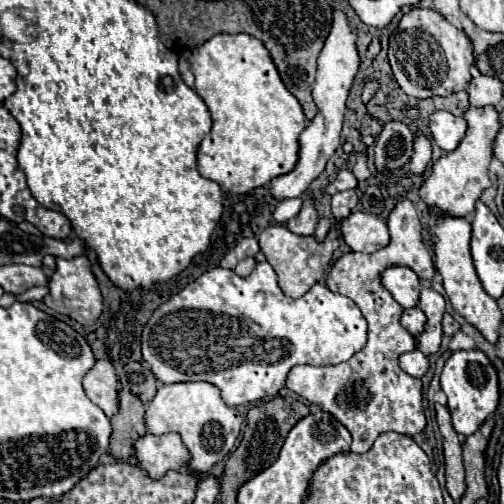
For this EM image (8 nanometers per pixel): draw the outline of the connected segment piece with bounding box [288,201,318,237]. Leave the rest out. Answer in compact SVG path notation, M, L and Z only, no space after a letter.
M306 201L304 209L298 213L298 219L290 219L290 231L296 233L296 235L314 235L314 229L316 229L316 223L318 223L318 215L316 215L316 209L312 207L312 201Z

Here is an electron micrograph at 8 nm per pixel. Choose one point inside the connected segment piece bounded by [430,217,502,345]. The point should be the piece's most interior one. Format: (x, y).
(453, 260)

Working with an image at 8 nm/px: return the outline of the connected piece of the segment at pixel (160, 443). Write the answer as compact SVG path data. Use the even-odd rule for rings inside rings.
M178 433L166 435L144 435L134 443L134 455L138 459L138 467L142 467L150 479L160 479L168 469L182 469L188 461L186 447Z

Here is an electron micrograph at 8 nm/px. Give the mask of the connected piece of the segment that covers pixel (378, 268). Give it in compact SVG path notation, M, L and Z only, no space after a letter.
M410 199L396 203L396 209L386 219L390 229L390 243L374 253L344 253L330 267L328 289L350 297L368 321L368 341L366 347L354 353L348 361L340 365L298 365L290 371L286 387L302 395L320 409L332 413L346 425L352 435L352 451L366 453L376 437L384 431L396 431L402 435L416 435L424 429L426 417L422 409L422 381L404 373L398 365L398 355L414 349L414 337L406 333L400 325L402 307L390 297L390 293L380 283L380 273L386 265L398 263L416 271L422 281L432 281L436 275L432 257L422 243L422 223L420 215Z

